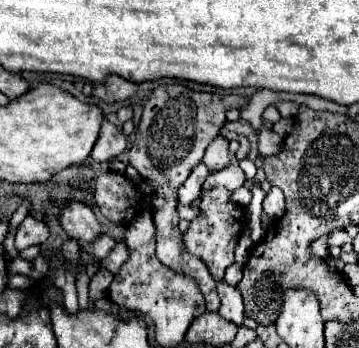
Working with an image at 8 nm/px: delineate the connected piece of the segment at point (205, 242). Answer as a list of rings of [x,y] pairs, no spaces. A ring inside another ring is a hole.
[[[212,188],[212,192],[204,194],[200,212],[202,214],[184,234],[184,248],[208,266],[214,280],[222,280],[224,270],[234,262],[234,248],[242,232],[242,208],[230,200],[230,192],[226,188]]]

